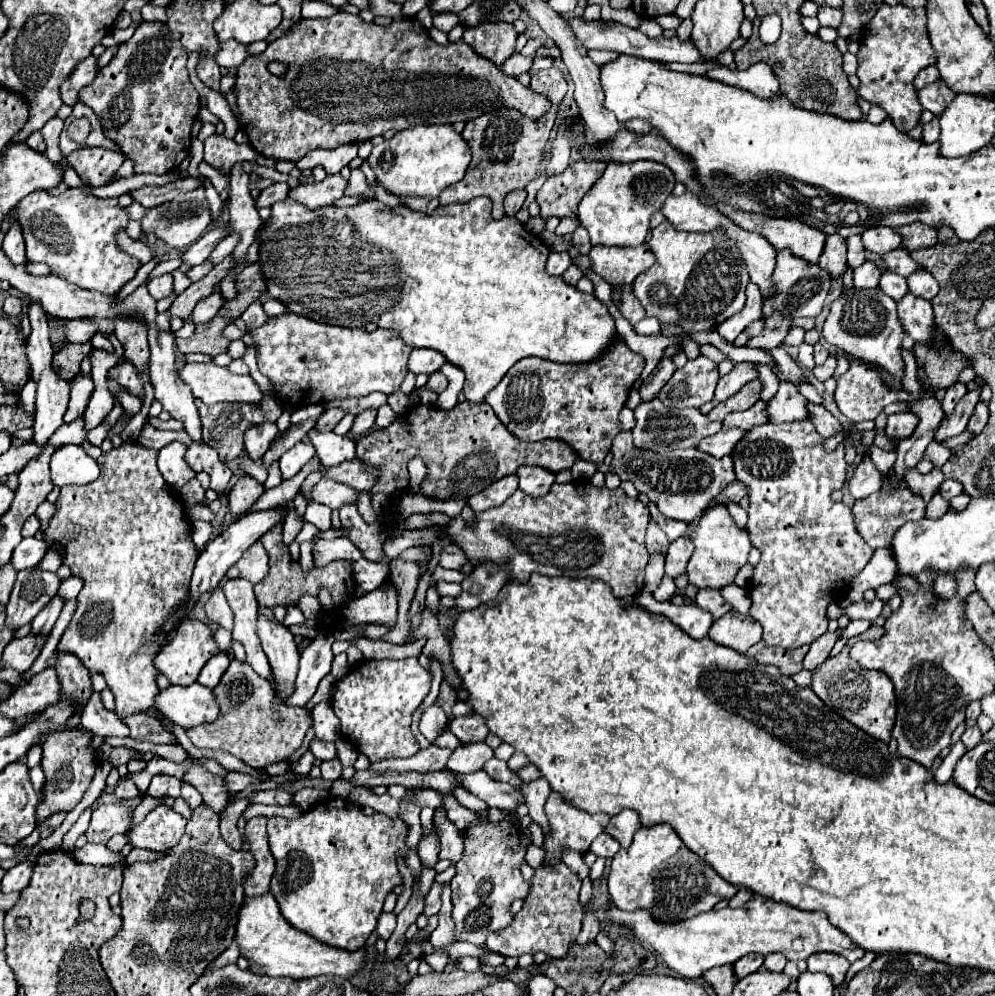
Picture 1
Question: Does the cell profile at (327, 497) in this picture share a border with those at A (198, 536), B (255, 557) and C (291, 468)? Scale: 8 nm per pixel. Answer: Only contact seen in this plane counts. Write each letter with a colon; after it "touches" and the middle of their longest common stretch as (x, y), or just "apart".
A: apart
B: apart
C: apart

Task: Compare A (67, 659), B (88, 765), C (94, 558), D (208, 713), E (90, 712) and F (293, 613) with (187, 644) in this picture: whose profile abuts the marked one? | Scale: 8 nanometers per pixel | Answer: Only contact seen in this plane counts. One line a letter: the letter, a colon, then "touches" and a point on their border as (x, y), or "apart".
A: apart
B: apart
C: touches (153, 660)
D: touches (184, 685)
E: apart
F: apart

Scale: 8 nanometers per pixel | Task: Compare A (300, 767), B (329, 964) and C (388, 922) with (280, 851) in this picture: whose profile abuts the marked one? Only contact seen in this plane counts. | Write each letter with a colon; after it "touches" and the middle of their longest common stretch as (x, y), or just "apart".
A: apart
B: touches (305, 932)
C: touches (377, 920)

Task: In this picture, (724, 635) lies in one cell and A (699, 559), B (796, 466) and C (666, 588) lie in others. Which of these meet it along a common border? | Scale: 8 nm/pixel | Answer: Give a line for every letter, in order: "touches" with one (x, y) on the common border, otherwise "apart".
A: apart
B: touches (758, 624)
C: apart

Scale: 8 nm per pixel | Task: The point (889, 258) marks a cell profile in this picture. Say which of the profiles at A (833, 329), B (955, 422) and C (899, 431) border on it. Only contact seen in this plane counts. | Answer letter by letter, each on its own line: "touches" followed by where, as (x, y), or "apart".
A: apart
B: apart
C: apart

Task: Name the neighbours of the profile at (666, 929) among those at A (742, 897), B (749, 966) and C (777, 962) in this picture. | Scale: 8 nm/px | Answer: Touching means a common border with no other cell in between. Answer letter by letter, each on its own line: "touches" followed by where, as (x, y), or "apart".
A: touches (742, 905)
B: touches (747, 954)
C: touches (778, 952)

